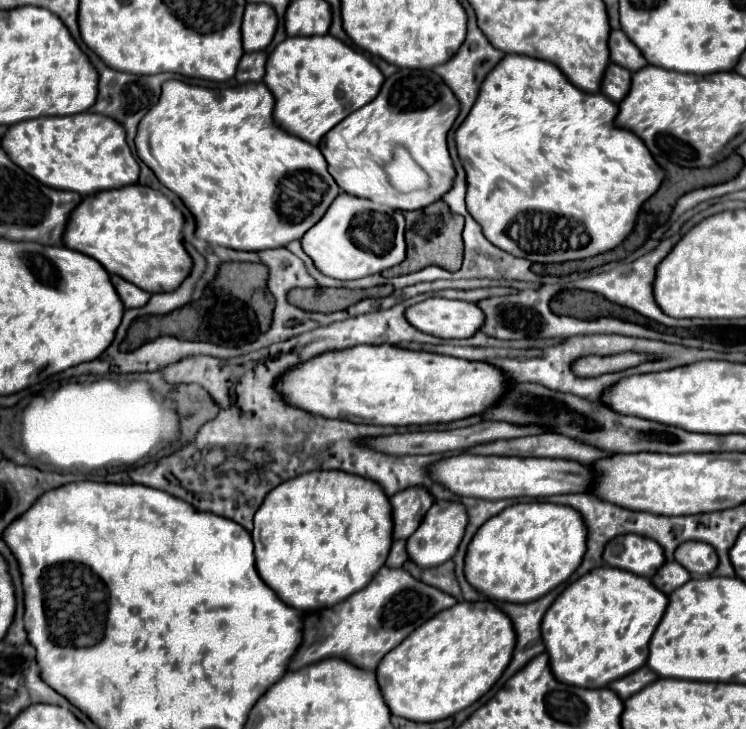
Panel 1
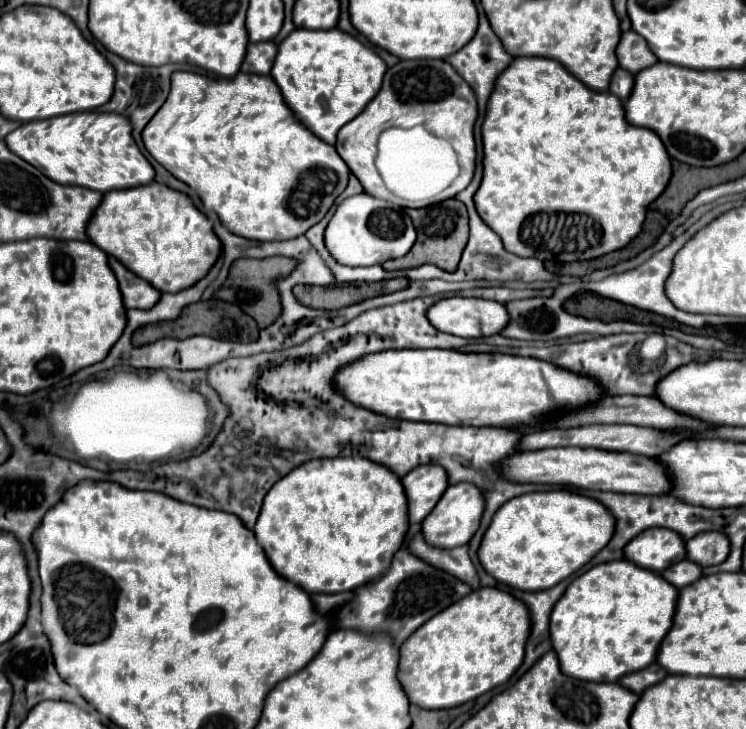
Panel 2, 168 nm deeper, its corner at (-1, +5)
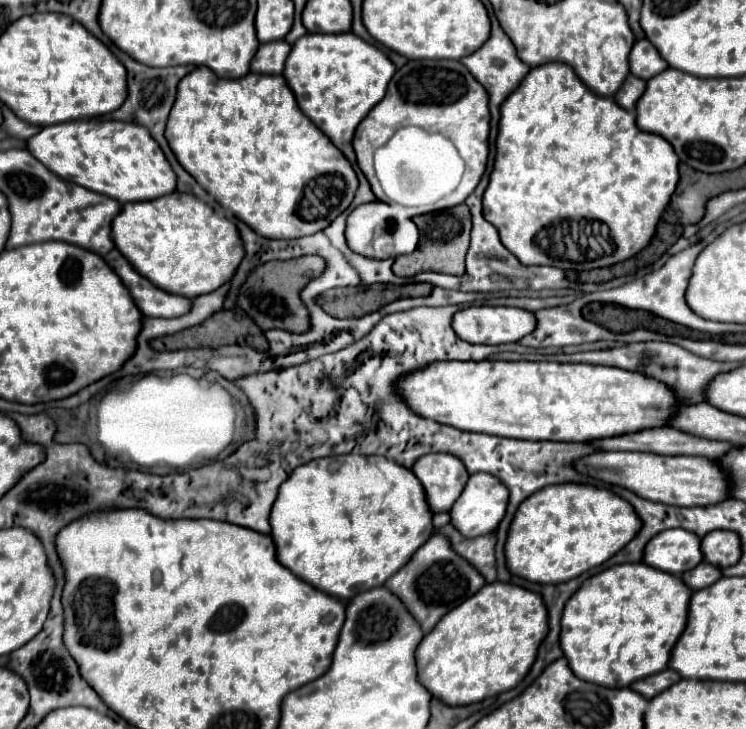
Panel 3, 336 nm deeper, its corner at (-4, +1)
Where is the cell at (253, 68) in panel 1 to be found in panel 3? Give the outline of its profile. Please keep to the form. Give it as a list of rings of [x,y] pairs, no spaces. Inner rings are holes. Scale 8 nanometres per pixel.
[[[286,41],[262,43],[258,53],[252,59],[252,71],[254,73],[280,75],[284,71],[284,61],[286,61],[290,49],[292,49],[292,45]]]

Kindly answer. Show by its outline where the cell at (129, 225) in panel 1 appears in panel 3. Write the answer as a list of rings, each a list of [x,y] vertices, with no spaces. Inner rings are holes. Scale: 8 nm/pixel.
[[[190,193],[128,203],[112,223],[116,249],[160,289],[184,297],[200,297],[228,283],[244,259],[244,245],[234,223],[220,217],[208,203]]]

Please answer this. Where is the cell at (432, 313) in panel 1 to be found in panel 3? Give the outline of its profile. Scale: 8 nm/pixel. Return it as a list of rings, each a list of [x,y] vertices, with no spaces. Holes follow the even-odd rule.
[[[468,307],[454,315],[454,331],[460,339],[468,343],[484,343],[484,345],[500,345],[500,343],[516,343],[524,335],[530,335],[536,329],[536,317],[532,311],[518,307]]]

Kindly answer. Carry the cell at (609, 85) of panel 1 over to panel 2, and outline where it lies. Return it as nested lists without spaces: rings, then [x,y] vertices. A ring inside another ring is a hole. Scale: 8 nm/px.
[[[617,67],[615,73],[613,73],[613,79],[611,79],[611,87],[609,87],[609,91],[611,91],[613,95],[621,97],[621,101],[625,101],[625,99],[629,97],[631,89],[633,89],[633,83],[635,83],[633,73],[629,73],[629,71]]]

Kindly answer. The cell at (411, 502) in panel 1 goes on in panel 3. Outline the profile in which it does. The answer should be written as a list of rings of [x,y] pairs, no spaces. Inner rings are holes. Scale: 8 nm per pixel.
[[[450,453],[424,455],[414,463],[412,471],[422,481],[426,499],[434,513],[450,511],[470,477],[464,463]]]

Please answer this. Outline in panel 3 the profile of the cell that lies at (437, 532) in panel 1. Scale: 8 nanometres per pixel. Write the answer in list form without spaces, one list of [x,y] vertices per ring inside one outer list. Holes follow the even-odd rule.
[[[474,473],[470,475],[462,495],[456,499],[456,503],[450,509],[452,515],[452,525],[464,535],[464,537],[480,537],[486,533],[496,531],[498,523],[502,521],[508,505],[508,487],[504,483],[490,475],[490,473]]]

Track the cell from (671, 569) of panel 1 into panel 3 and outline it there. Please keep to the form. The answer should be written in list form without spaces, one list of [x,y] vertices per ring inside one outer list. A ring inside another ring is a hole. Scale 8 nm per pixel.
[[[702,561],[698,567],[694,567],[692,571],[686,571],[682,573],[682,581],[692,589],[692,591],[698,591],[698,589],[704,589],[712,583],[716,583],[718,579],[722,577],[722,571],[706,561]]]

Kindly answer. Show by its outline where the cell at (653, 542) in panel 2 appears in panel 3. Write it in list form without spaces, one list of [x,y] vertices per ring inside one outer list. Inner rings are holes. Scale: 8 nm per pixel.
[[[672,529],[652,537],[644,549],[644,563],[666,573],[682,575],[704,559],[700,537],[692,531]]]

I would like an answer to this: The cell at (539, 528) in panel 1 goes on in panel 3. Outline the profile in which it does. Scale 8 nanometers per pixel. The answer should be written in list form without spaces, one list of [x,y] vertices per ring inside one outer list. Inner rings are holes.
[[[562,483],[562,485],[550,485],[536,495],[530,495],[526,501],[520,503],[516,517],[510,525],[508,541],[506,541],[506,561],[508,569],[534,583],[562,583],[570,581],[604,561],[608,561],[612,555],[616,555],[626,543],[634,539],[634,535],[640,531],[642,523],[636,515],[634,507],[630,507],[628,501],[618,497],[606,487],[596,485],[584,485],[584,483]]]

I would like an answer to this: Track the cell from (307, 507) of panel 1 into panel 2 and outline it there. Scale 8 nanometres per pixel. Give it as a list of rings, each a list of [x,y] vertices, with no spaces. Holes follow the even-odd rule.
[[[361,457],[311,459],[265,495],[255,537],[273,569],[309,595],[343,593],[379,579],[407,531],[405,491],[387,467]]]

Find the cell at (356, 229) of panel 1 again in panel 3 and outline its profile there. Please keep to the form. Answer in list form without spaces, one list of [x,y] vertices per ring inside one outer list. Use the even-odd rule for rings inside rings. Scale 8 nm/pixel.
[[[372,201],[372,203],[364,203],[364,205],[356,207],[350,213],[346,239],[348,239],[348,245],[360,255],[376,257],[376,259],[388,259],[388,257],[408,255],[416,249],[418,227],[398,207],[382,203],[382,201]]]

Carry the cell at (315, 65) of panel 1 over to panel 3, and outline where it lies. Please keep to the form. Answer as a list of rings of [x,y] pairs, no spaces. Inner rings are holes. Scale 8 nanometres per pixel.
[[[306,33],[292,45],[284,77],[290,89],[296,89],[294,93],[300,109],[322,133],[328,135],[350,163],[356,163],[352,149],[354,131],[368,111],[386,95],[394,71],[394,63],[378,47],[354,33]]]

